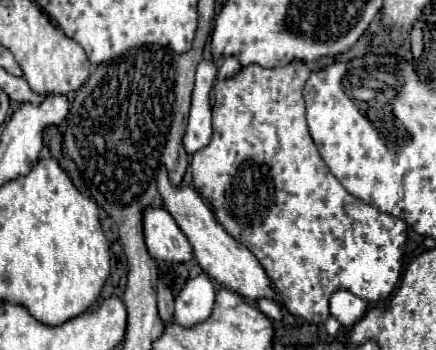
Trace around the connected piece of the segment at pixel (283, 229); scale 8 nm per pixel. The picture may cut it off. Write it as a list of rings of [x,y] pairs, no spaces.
[[[294,60],[286,66],[280,68],[262,68],[258,64],[250,64],[244,66],[236,76],[226,78],[226,80],[216,80],[214,82],[214,106],[212,106],[212,126],[214,126],[214,134],[208,146],[204,146],[202,150],[198,150],[192,156],[190,168],[192,168],[192,182],[194,188],[200,192],[200,196],[210,204],[214,218],[218,220],[218,224],[232,236],[236,238],[240,244],[244,244],[248,250],[252,250],[252,254],[258,258],[258,262],[264,266],[264,270],[268,272],[268,276],[276,282],[278,292],[284,294],[284,302],[288,302],[288,312],[298,316],[298,318],[306,318],[308,324],[324,324],[330,316],[330,298],[334,292],[338,290],[350,290],[352,294],[356,294],[358,298],[366,300],[366,302],[378,302],[388,298],[400,276],[402,276],[402,254],[406,248],[406,222],[402,218],[396,218],[392,214],[380,212],[378,208],[362,202],[360,198],[352,196],[342,184],[340,180],[328,170],[328,166],[324,164],[322,156],[318,154],[308,126],[306,126],[306,110],[304,110],[304,98],[302,98],[302,88],[304,82],[308,80],[310,70],[304,62]]]

